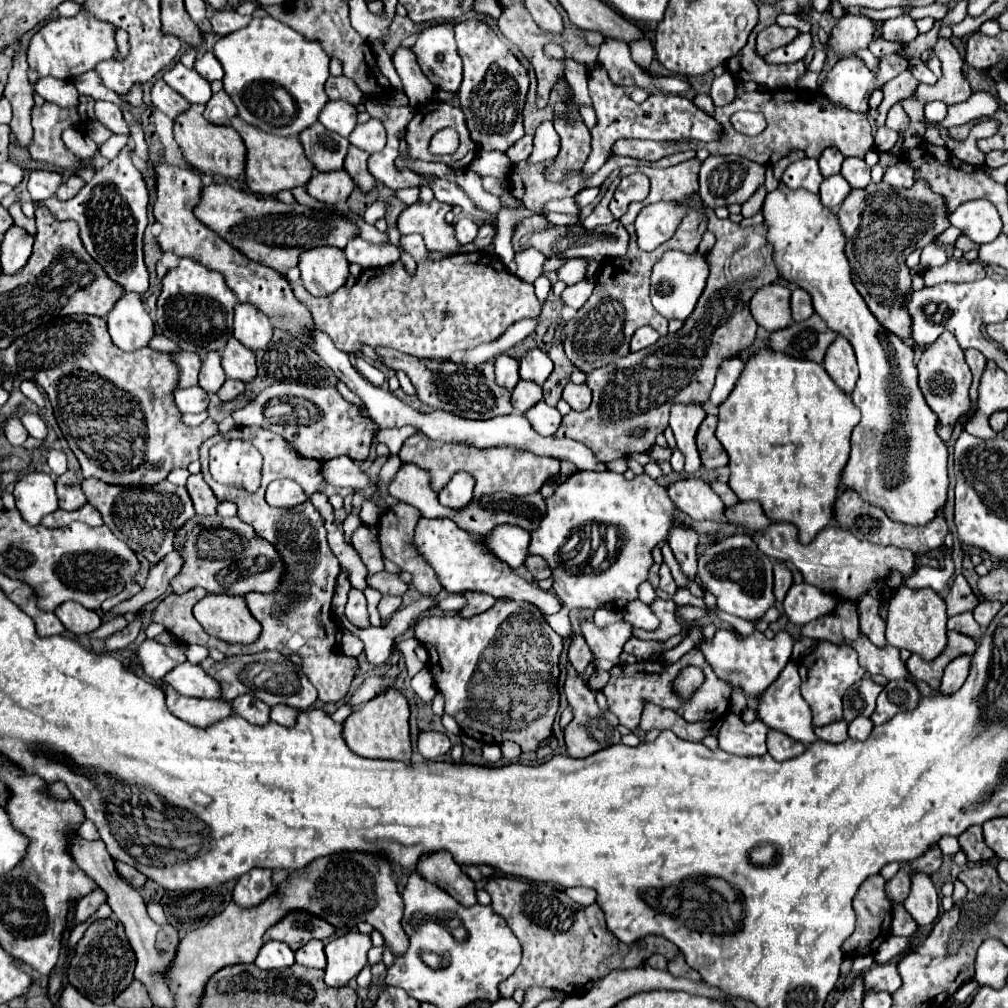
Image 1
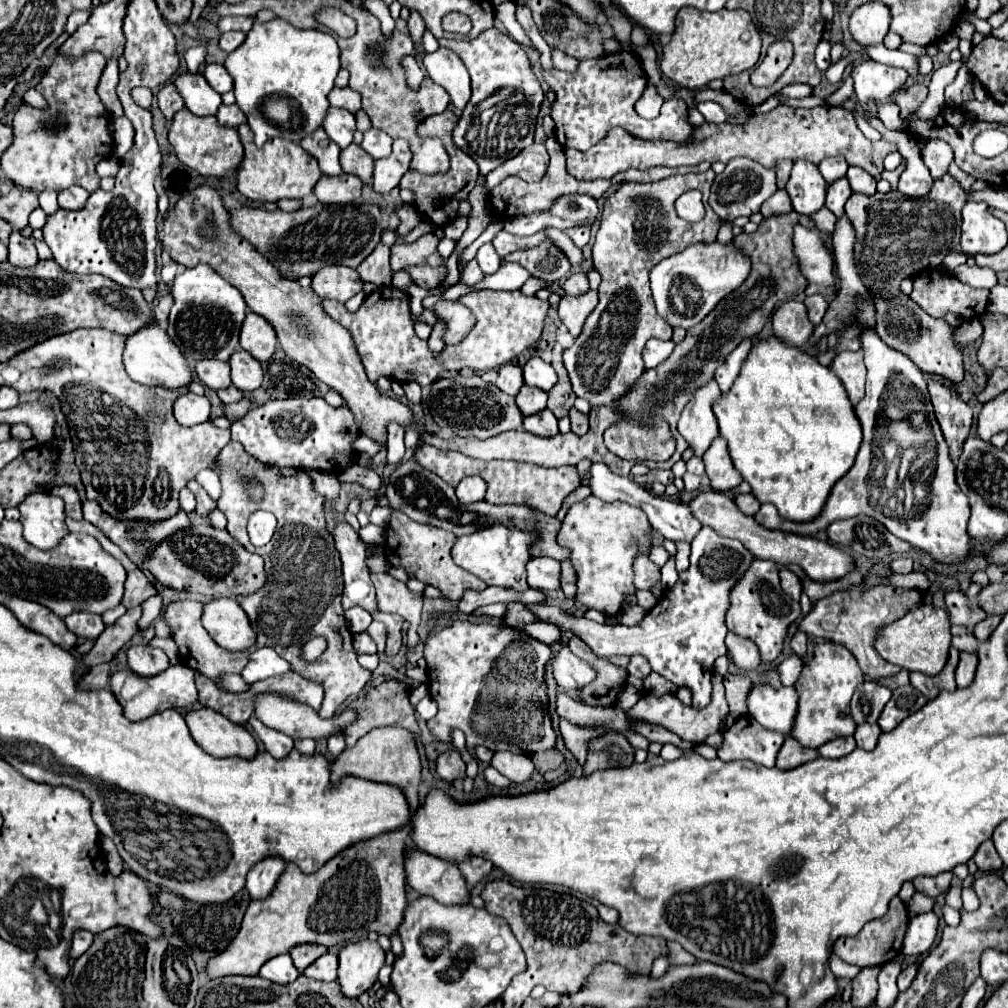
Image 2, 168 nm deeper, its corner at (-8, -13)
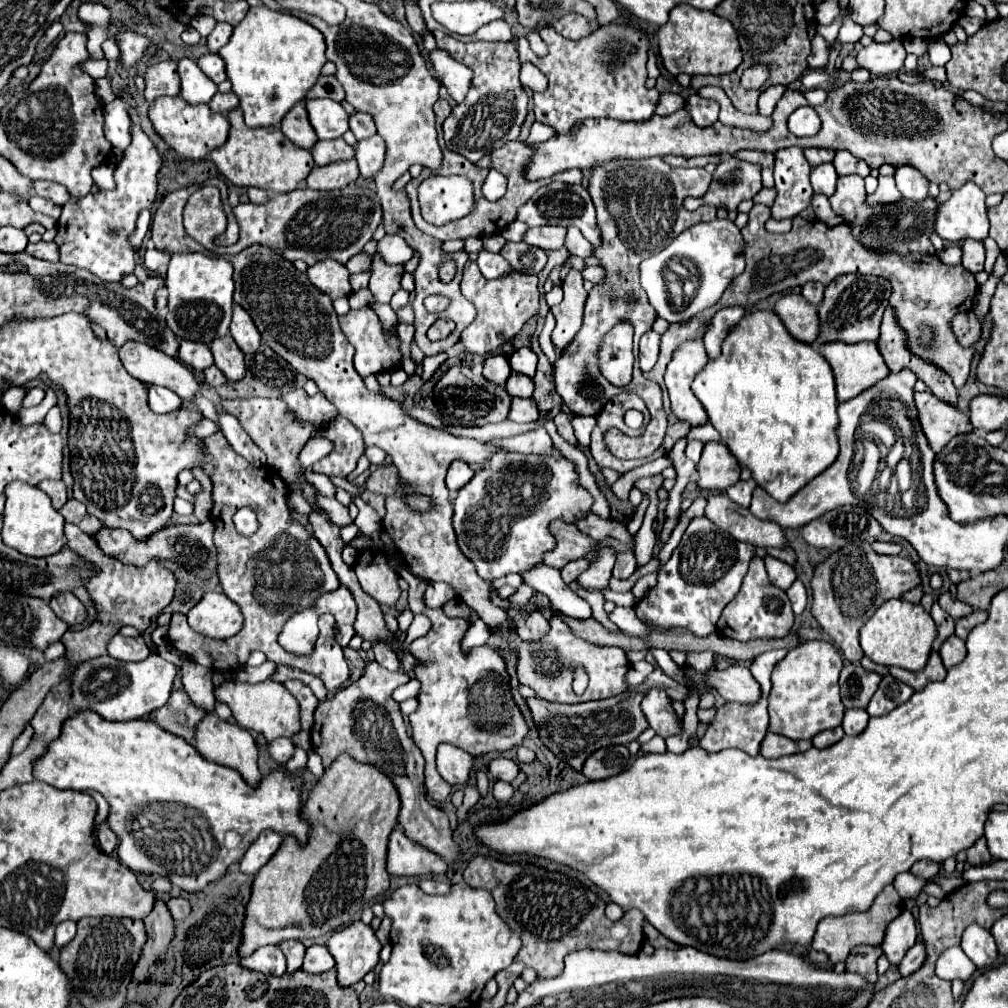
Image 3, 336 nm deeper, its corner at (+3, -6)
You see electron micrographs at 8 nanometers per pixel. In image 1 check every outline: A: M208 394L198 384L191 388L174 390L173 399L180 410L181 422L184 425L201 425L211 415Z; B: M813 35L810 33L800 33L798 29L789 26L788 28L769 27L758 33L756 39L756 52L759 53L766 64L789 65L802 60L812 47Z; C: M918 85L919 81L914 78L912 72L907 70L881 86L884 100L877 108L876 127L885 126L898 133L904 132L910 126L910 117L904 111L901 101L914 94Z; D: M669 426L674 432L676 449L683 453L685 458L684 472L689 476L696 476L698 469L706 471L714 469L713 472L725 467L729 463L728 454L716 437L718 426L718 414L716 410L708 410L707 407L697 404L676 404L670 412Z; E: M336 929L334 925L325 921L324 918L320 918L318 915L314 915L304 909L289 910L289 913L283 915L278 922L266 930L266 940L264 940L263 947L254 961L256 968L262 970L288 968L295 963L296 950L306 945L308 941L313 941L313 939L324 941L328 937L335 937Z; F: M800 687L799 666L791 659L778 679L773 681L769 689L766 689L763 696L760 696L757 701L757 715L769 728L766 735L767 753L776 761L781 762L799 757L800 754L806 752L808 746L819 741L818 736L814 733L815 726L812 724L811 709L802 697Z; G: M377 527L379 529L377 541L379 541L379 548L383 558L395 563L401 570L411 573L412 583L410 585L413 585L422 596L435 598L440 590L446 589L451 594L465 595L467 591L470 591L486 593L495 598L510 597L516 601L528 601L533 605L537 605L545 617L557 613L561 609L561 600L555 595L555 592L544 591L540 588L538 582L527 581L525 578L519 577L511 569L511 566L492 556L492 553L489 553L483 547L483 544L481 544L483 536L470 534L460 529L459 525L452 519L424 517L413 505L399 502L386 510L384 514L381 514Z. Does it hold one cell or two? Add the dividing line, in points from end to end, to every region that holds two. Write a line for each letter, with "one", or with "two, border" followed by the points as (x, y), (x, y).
A: two, border (209, 411), (207, 409), (198, 413), (186, 412), (181, 414)
B: two, border (799, 32), (791, 43), (768, 51), (762, 57)
C: two, border (900, 102), (897, 101), (887, 111), (885, 125)
D: two, border (708, 410), (697, 429), (694, 439), (703, 468)
E: two, border (266, 940), (275, 939), (283, 941), (294, 952)
F: two, border (769, 729), (779, 730), (800, 741), (806, 747)
G: two, border (421, 516), (416, 521), (411, 542), (414, 545), (415, 551), (429, 566), (443, 588)

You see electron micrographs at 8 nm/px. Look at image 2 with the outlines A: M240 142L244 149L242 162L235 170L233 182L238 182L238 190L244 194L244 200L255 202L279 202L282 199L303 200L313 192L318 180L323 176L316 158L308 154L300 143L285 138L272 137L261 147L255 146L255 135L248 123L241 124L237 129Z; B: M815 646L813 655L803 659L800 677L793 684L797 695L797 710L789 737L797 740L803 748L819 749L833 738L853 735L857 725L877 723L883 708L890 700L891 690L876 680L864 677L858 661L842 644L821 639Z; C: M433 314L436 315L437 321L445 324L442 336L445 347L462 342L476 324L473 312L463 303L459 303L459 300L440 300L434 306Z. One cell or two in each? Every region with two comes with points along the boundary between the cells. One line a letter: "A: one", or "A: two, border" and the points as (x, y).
A: one
B: two, border (865, 677), (855, 688), (850, 699), (851, 718), (857, 724)
C: one

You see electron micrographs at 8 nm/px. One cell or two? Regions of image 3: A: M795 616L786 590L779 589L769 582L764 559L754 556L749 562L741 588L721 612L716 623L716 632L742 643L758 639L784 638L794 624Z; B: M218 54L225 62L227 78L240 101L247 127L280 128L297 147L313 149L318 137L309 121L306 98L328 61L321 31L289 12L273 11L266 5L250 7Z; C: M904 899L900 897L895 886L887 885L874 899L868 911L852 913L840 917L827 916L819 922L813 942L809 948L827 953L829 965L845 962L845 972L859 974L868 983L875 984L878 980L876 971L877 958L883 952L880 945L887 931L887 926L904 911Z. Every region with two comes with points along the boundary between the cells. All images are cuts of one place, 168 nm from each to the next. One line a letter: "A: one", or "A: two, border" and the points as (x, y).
A: one
B: two, border (305, 100), (297, 102), (284, 115), (281, 119), (280, 127)
C: two, border (879, 946), (858, 945), (848, 954), (844, 961)

